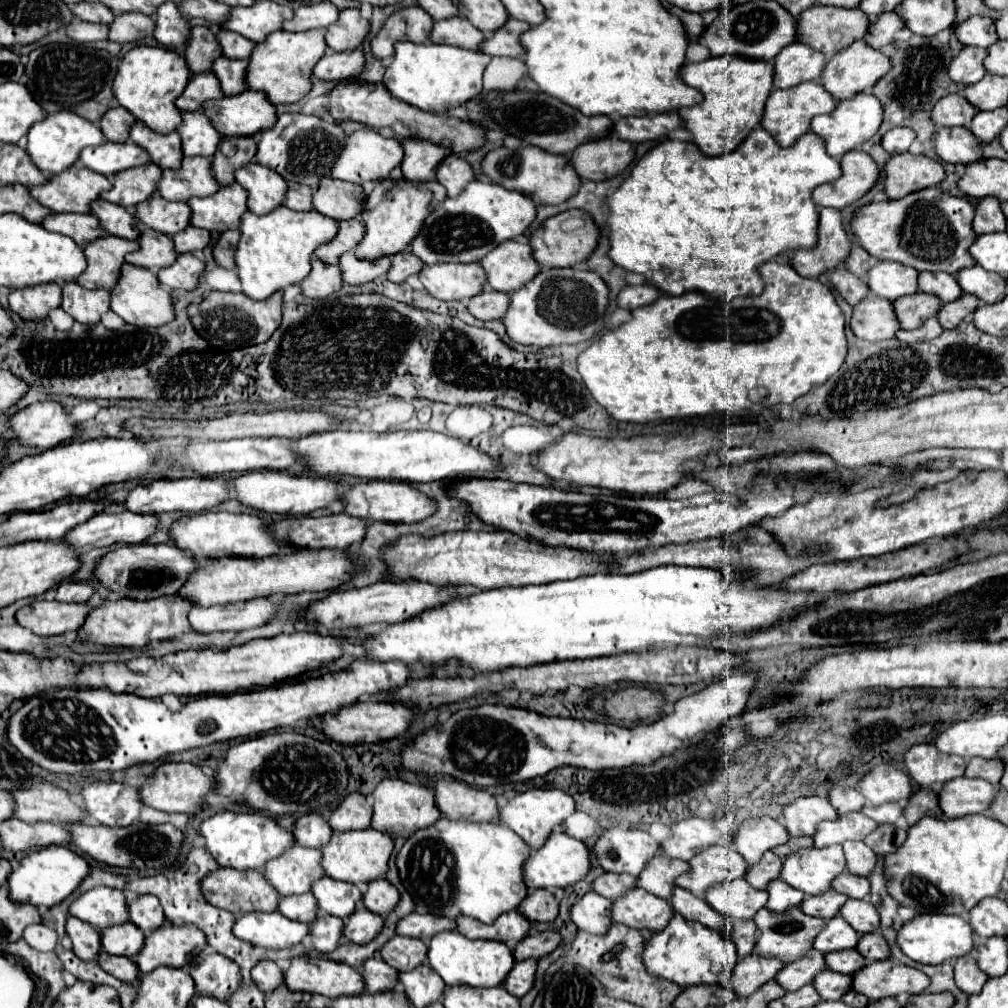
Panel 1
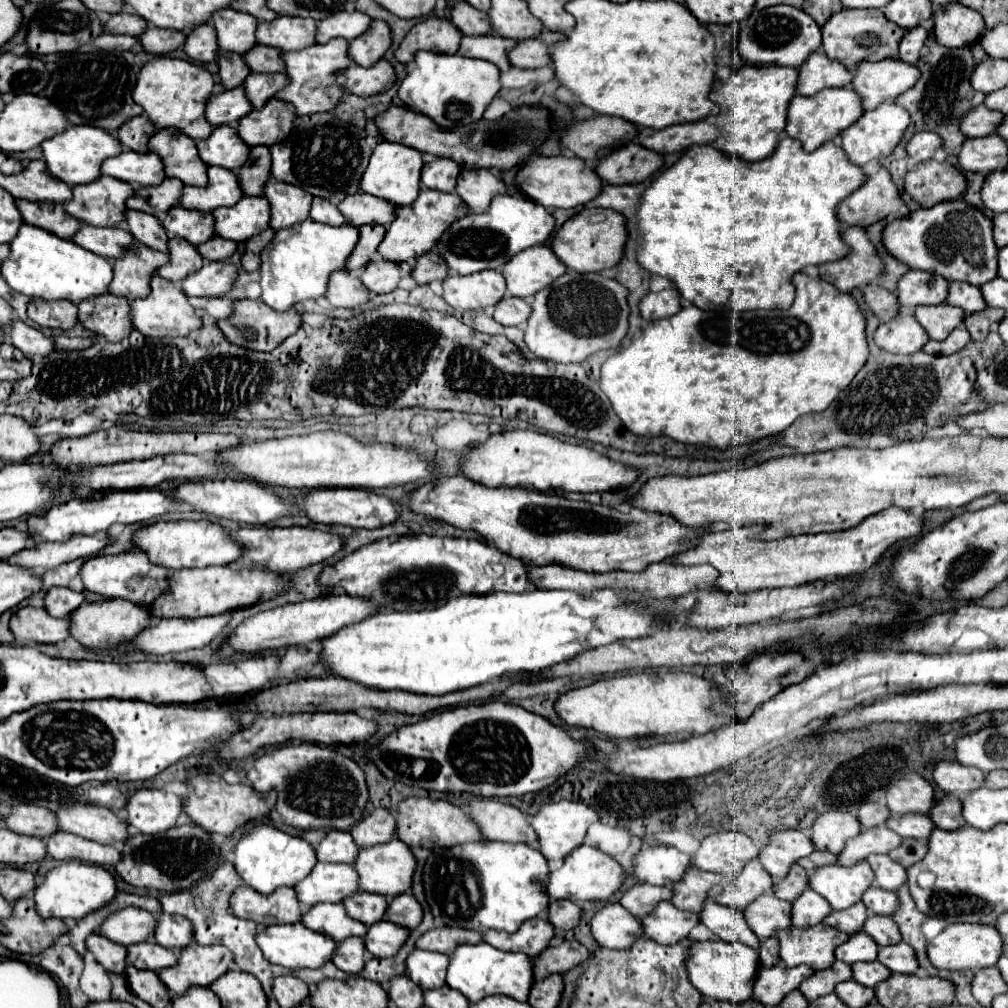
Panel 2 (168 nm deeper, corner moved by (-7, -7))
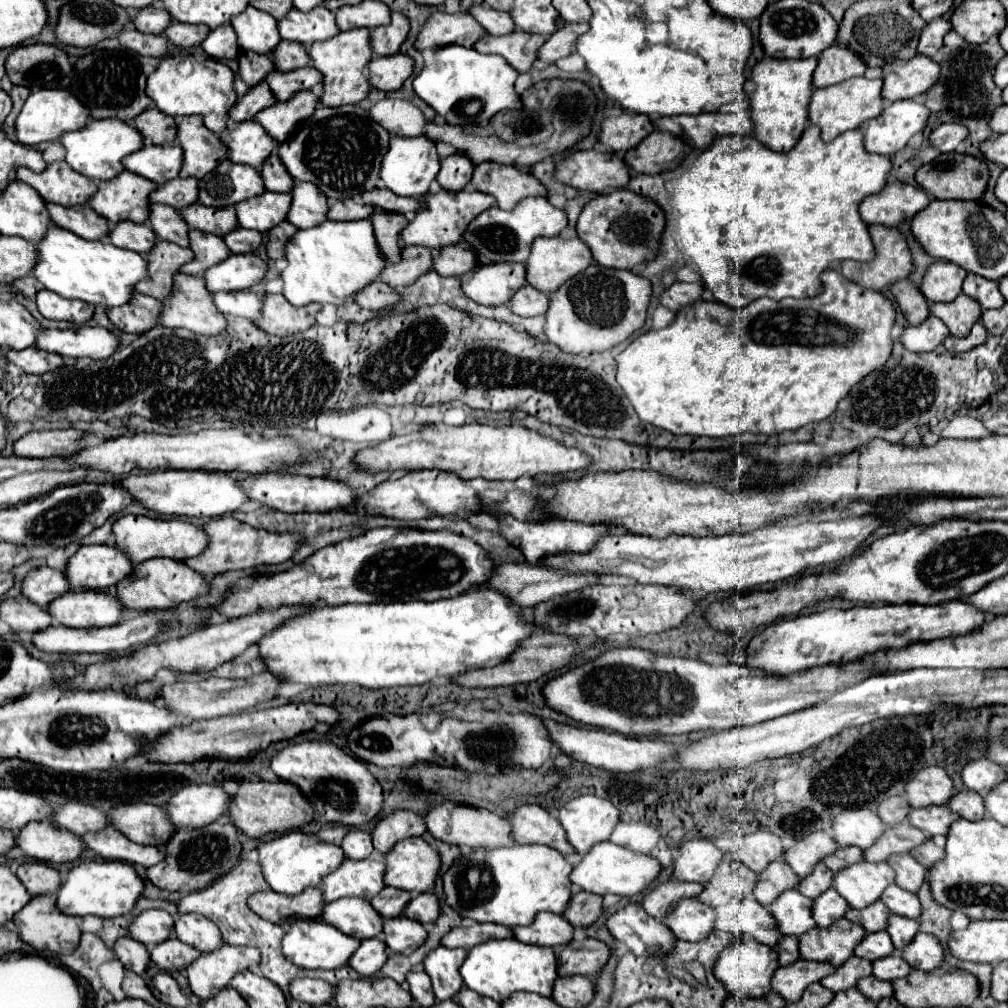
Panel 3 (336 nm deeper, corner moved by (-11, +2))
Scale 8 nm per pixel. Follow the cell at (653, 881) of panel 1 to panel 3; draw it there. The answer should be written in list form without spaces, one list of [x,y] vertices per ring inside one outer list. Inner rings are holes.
[[[726,860],[714,874],[712,880],[704,884],[700,900],[710,906],[722,906],[728,900],[744,900],[752,894],[758,874],[740,864],[738,860]]]

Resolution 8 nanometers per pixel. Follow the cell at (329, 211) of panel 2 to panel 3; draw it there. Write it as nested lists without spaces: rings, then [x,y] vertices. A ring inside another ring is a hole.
[[[348,198],[348,200],[338,200],[330,206],[328,220],[364,220],[370,218],[372,212],[374,212],[372,206]]]

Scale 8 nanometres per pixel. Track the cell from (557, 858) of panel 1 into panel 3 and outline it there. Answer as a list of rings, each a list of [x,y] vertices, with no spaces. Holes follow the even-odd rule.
[[[600,842],[596,844],[578,866],[574,866],[570,880],[578,884],[586,892],[594,894],[618,894],[618,896],[634,896],[642,890],[646,890],[662,872],[662,866],[656,858],[648,854],[640,854],[634,850],[628,850],[624,846],[618,846],[614,842]]]

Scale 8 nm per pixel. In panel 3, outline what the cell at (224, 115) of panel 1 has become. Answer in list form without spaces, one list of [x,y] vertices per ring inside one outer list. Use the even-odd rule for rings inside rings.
[[[302,90],[298,92],[292,100],[288,102],[278,102],[262,112],[256,114],[256,122],[264,126],[264,130],[276,138],[278,142],[286,140],[292,128],[312,116],[316,106],[320,104],[320,96],[314,94],[312,90]]]

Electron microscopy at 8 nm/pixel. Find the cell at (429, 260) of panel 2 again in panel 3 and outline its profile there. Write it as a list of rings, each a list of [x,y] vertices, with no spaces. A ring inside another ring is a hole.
[[[464,242],[442,248],[442,256],[434,260],[434,270],[440,276],[458,276],[460,278],[466,272],[470,272],[470,268],[474,266],[478,266],[476,252],[472,252],[468,244]]]

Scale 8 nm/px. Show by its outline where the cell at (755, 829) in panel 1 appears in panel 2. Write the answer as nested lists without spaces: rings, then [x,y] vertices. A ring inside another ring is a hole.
[[[786,829],[786,831],[776,831],[776,833],[770,835],[768,845],[760,851],[760,857],[758,857],[758,859],[760,859],[760,863],[764,865],[764,869],[772,875],[772,879],[782,879],[782,877],[786,877],[788,869],[790,869],[800,857],[808,857],[812,851],[814,851],[814,845],[812,845],[812,841],[808,839],[808,835],[804,835],[802,831],[790,831],[790,829]]]

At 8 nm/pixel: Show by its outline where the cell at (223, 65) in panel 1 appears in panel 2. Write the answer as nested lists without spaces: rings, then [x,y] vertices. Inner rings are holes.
[[[250,73],[242,81],[246,99],[254,109],[260,109],[270,97],[274,97],[272,93],[280,91],[284,85],[286,85],[284,73]]]

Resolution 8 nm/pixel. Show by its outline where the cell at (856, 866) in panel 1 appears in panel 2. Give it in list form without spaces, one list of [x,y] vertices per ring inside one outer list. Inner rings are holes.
[[[872,855],[866,857],[866,861],[870,863],[876,875],[876,885],[880,889],[896,891],[902,883],[906,883],[906,869],[896,861],[892,861],[888,855]]]

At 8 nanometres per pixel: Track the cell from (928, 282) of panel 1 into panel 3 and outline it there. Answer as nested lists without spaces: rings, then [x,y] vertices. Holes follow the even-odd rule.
[[[968,274],[964,280],[964,294],[974,298],[984,310],[988,308],[1000,308],[1006,304],[1004,296],[998,290],[998,282],[988,280],[984,276]]]

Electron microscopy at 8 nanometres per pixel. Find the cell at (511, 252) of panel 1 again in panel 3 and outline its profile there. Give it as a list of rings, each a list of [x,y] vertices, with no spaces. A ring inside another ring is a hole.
[[[556,236],[556,238],[536,238],[534,244],[532,244],[530,258],[526,262],[528,284],[532,284],[534,288],[538,288],[544,294],[550,294],[550,292],[556,292],[556,288],[560,288],[560,284],[564,284],[572,276],[580,274],[590,264],[592,264],[592,252],[578,238],[562,238],[562,236]]]

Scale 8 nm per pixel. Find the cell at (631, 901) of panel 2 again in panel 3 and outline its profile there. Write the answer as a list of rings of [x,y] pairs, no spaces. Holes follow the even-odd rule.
[[[664,882],[660,886],[656,886],[654,890],[648,892],[648,896],[642,902],[642,908],[662,920],[672,912],[672,906],[676,906],[680,900],[684,898],[698,898],[700,892],[704,890],[702,884],[690,884],[690,882]]]

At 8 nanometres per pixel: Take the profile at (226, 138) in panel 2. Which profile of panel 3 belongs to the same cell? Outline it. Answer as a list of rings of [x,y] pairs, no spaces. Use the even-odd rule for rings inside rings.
[[[254,120],[240,122],[234,128],[228,128],[220,134],[220,138],[230,148],[230,160],[238,164],[248,164],[254,168],[260,168],[268,154],[272,154],[278,148],[278,142],[272,140],[260,124]]]

